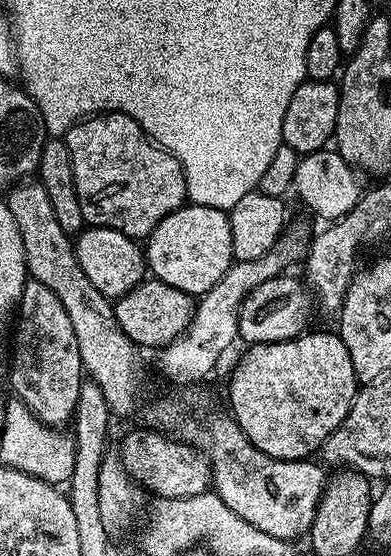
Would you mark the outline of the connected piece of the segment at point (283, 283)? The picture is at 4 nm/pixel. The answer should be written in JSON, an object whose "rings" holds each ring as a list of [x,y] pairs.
{"rings":[[[281,274],[270,278],[270,282],[262,282],[262,286],[250,290],[250,294],[240,304],[240,313],[238,314],[239,339],[245,340],[243,343],[248,346],[292,340],[309,327],[308,304],[310,308],[310,292],[303,279],[295,280],[292,274]]]}

